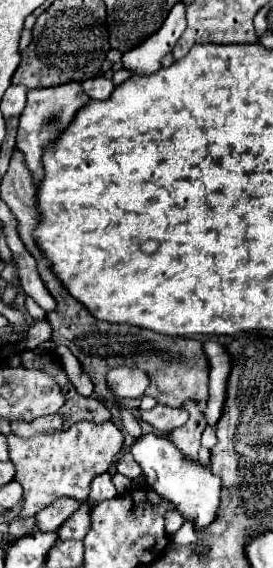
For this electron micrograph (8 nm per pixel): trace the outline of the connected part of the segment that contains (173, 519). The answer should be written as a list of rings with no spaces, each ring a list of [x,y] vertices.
[[[168,512],[166,514],[166,532],[168,532],[168,536],[176,534],[180,530],[182,522],[184,520],[182,520],[182,516],[178,516],[178,512]]]

